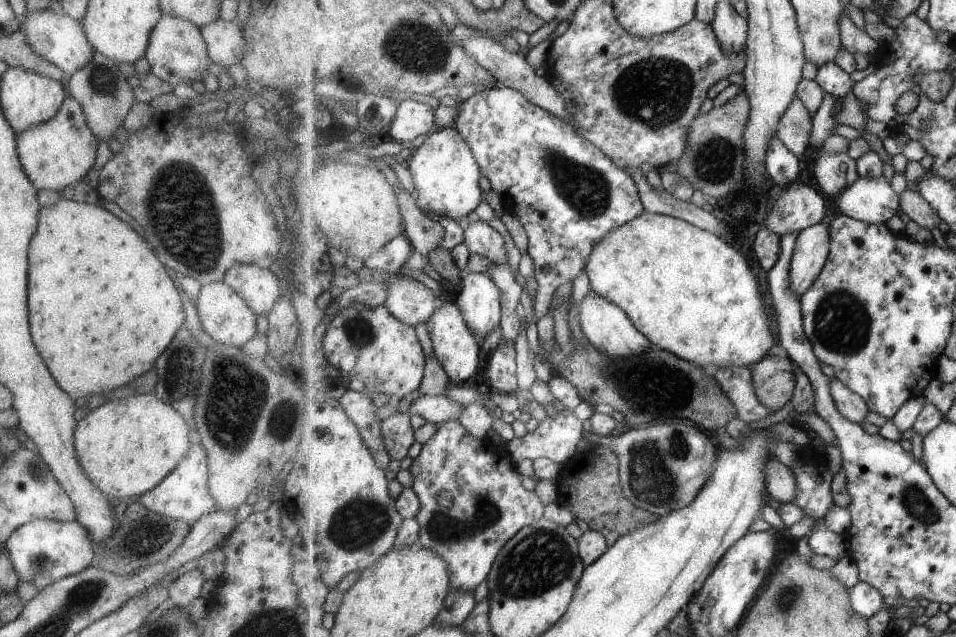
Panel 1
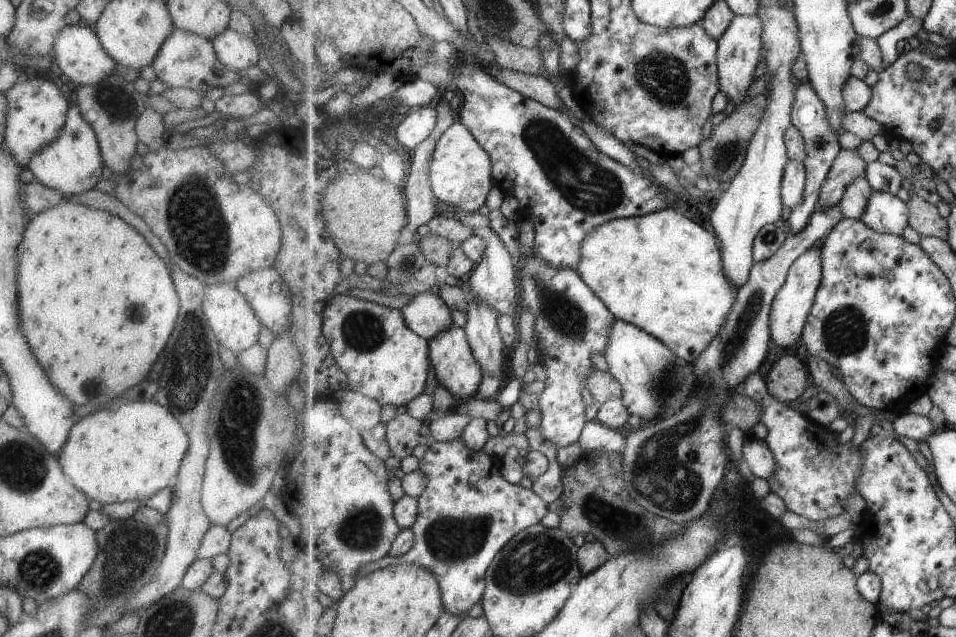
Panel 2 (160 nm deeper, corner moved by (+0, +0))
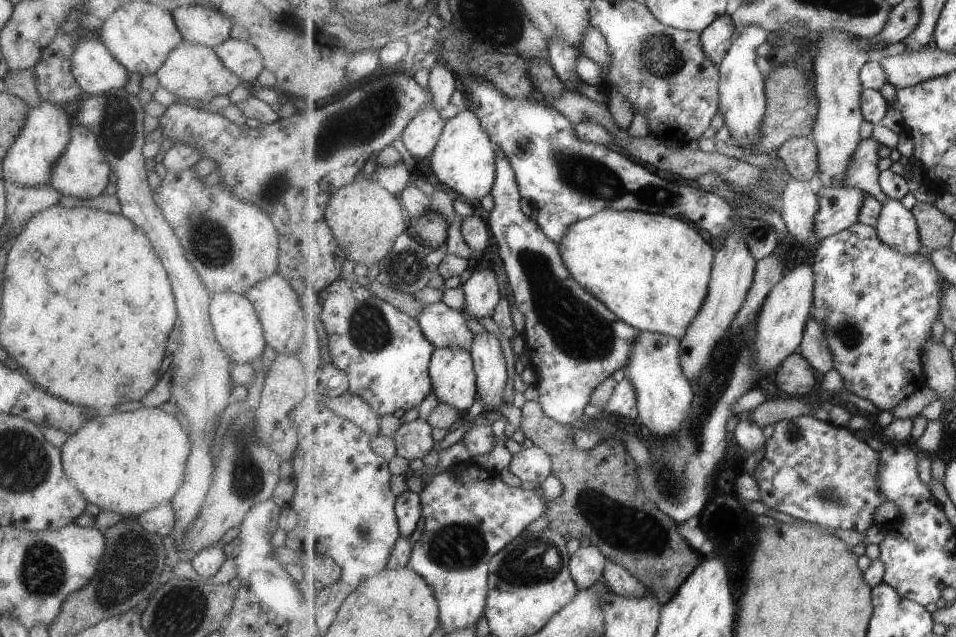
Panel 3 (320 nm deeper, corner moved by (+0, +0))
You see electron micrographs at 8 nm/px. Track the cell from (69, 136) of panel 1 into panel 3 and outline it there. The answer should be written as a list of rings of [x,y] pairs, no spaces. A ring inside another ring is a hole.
[[[81,125],[70,128],[69,144],[54,163],[50,172],[49,185],[60,195],[73,196],[75,198],[95,198],[104,191],[109,182],[109,173],[112,171],[109,163],[104,160],[103,153],[91,132]]]

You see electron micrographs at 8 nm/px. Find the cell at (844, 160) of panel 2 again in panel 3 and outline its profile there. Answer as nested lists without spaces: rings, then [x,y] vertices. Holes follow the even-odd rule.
[[[873,134],[861,141],[859,150],[853,155],[845,186],[861,187],[884,203],[887,202],[888,196],[880,185],[879,159],[882,146]]]

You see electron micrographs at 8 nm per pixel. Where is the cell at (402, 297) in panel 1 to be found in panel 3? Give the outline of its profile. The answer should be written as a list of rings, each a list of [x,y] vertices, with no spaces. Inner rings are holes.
[[[440,300],[427,305],[417,320],[437,349],[455,347],[471,353],[476,335],[471,332],[468,319],[460,310],[449,308]]]

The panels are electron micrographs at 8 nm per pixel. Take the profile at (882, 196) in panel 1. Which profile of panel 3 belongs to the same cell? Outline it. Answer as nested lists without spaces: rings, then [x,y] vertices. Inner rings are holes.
[[[888,198],[883,204],[876,226],[881,240],[901,254],[916,255],[924,245],[916,215],[900,201]]]

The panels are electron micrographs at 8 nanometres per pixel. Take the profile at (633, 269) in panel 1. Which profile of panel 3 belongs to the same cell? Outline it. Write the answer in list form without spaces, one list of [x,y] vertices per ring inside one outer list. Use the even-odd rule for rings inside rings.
[[[610,208],[569,225],[559,247],[577,282],[600,298],[621,320],[640,331],[666,334],[679,340],[687,334],[688,326],[707,302],[718,248],[711,237],[685,218]]]

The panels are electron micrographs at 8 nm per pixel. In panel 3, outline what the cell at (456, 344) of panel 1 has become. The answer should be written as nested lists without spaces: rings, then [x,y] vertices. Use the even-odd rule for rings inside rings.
[[[438,348],[430,362],[430,375],[438,402],[449,403],[461,412],[467,412],[478,400],[478,376],[469,351]]]

